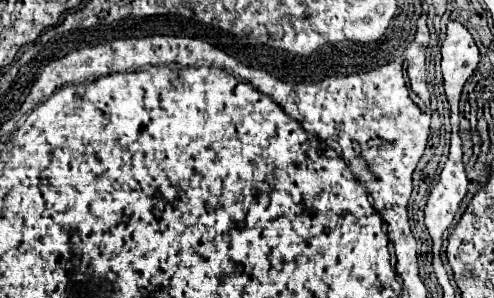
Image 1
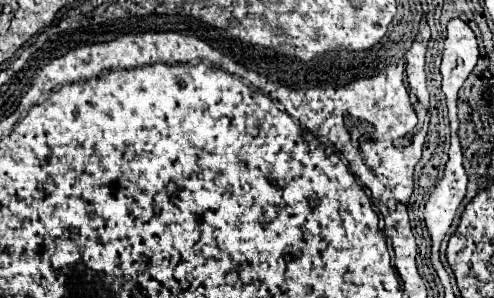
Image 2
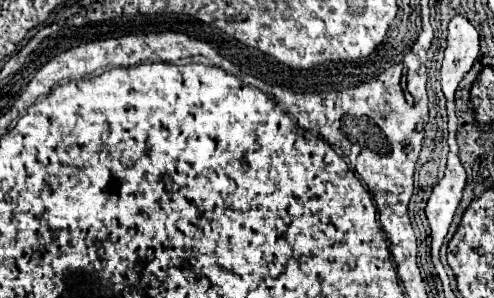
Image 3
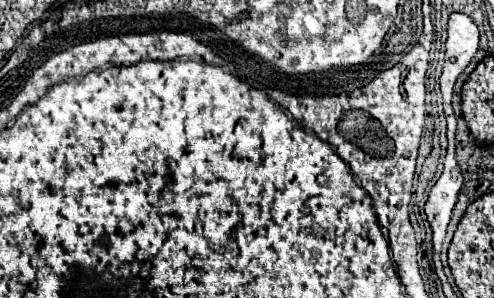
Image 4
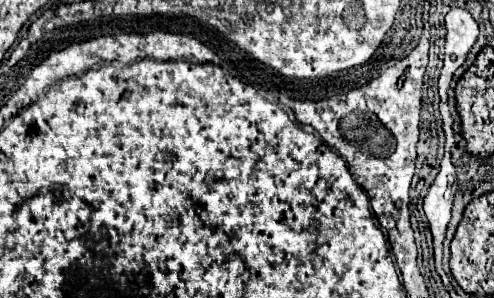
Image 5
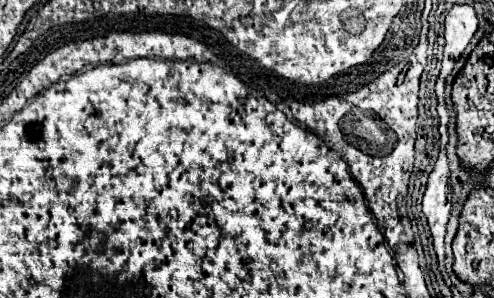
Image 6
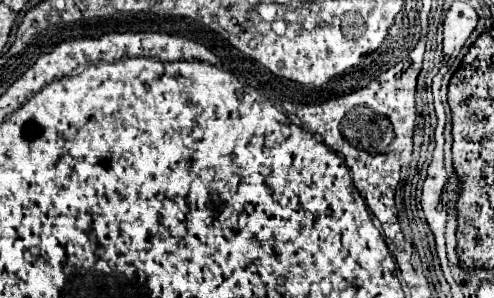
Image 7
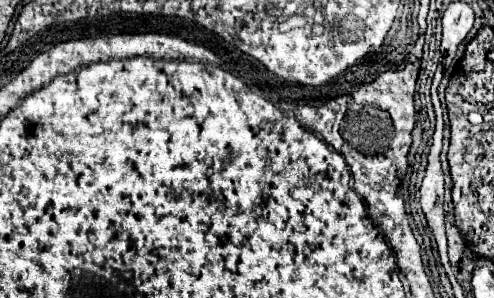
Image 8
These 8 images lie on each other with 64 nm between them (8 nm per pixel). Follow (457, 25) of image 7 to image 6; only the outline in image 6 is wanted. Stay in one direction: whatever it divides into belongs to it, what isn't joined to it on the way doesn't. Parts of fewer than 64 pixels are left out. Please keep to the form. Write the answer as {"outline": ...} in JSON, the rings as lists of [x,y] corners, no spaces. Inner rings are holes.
{"outline":[[[460,4],[460,6],[454,6],[446,14],[444,20],[445,46],[441,71],[454,69],[456,60],[459,60],[465,48],[470,44],[476,30],[478,30],[478,18],[472,6]]]}

